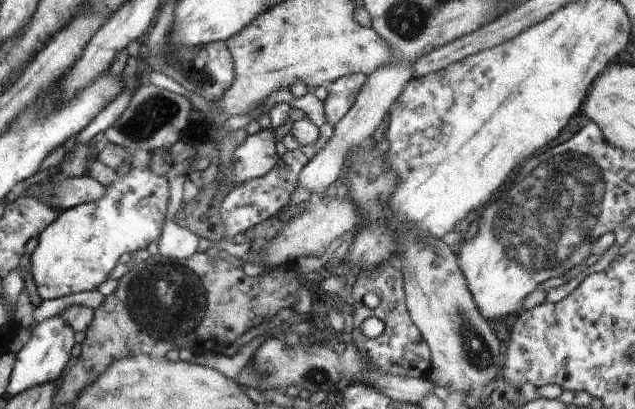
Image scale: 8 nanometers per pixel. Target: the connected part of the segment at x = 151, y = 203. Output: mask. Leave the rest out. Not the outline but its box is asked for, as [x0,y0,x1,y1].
[30,148,170,301]

